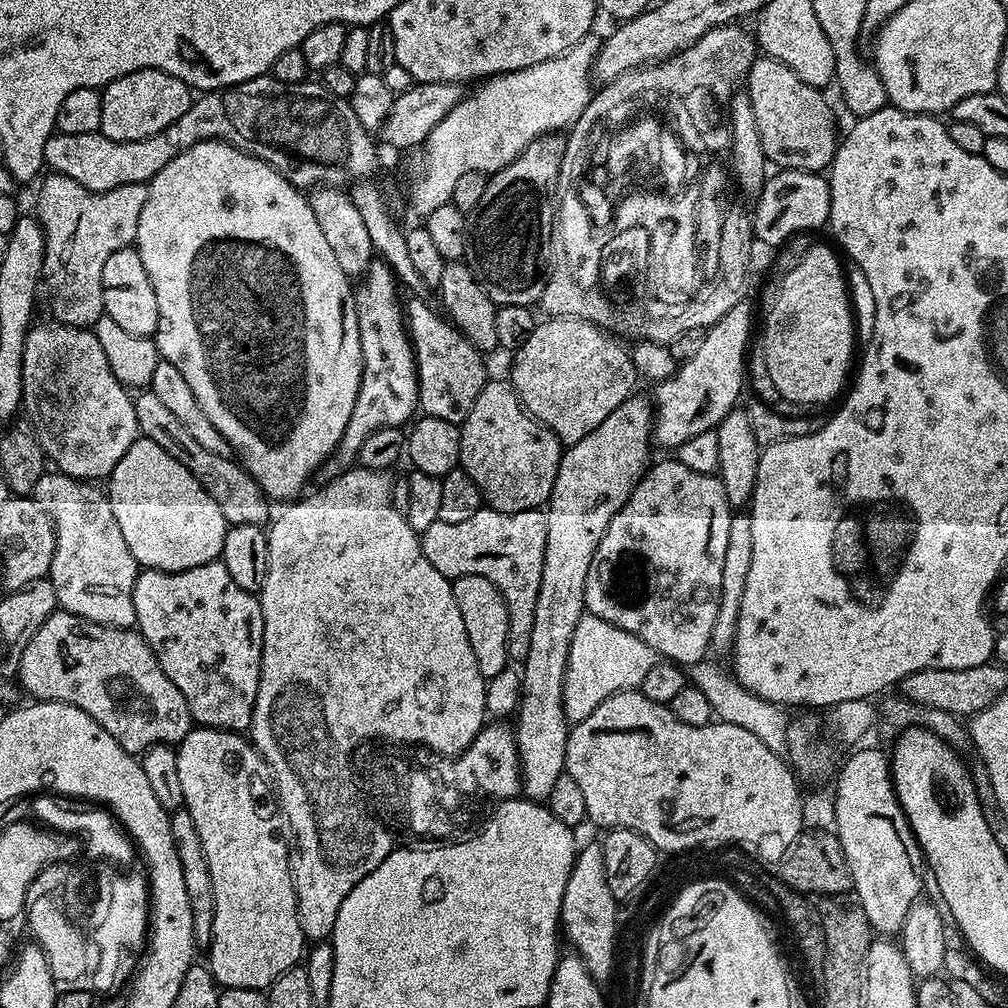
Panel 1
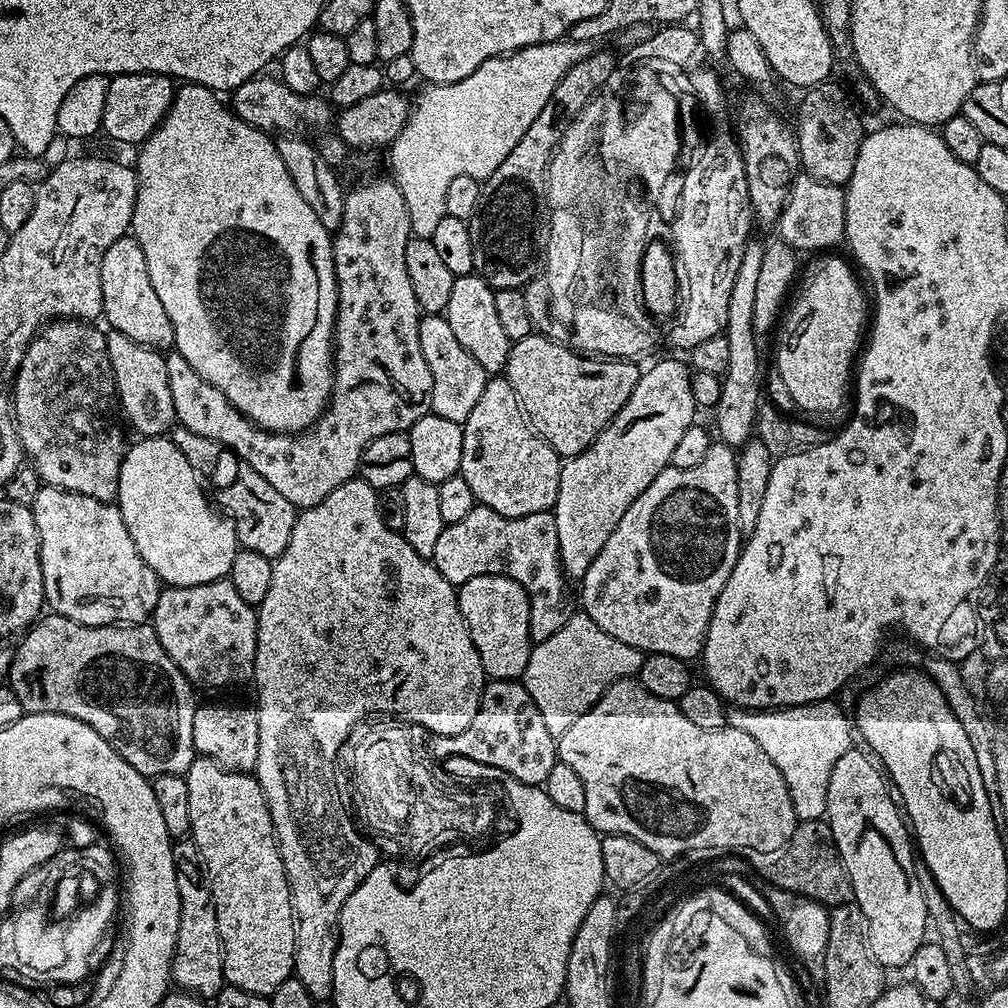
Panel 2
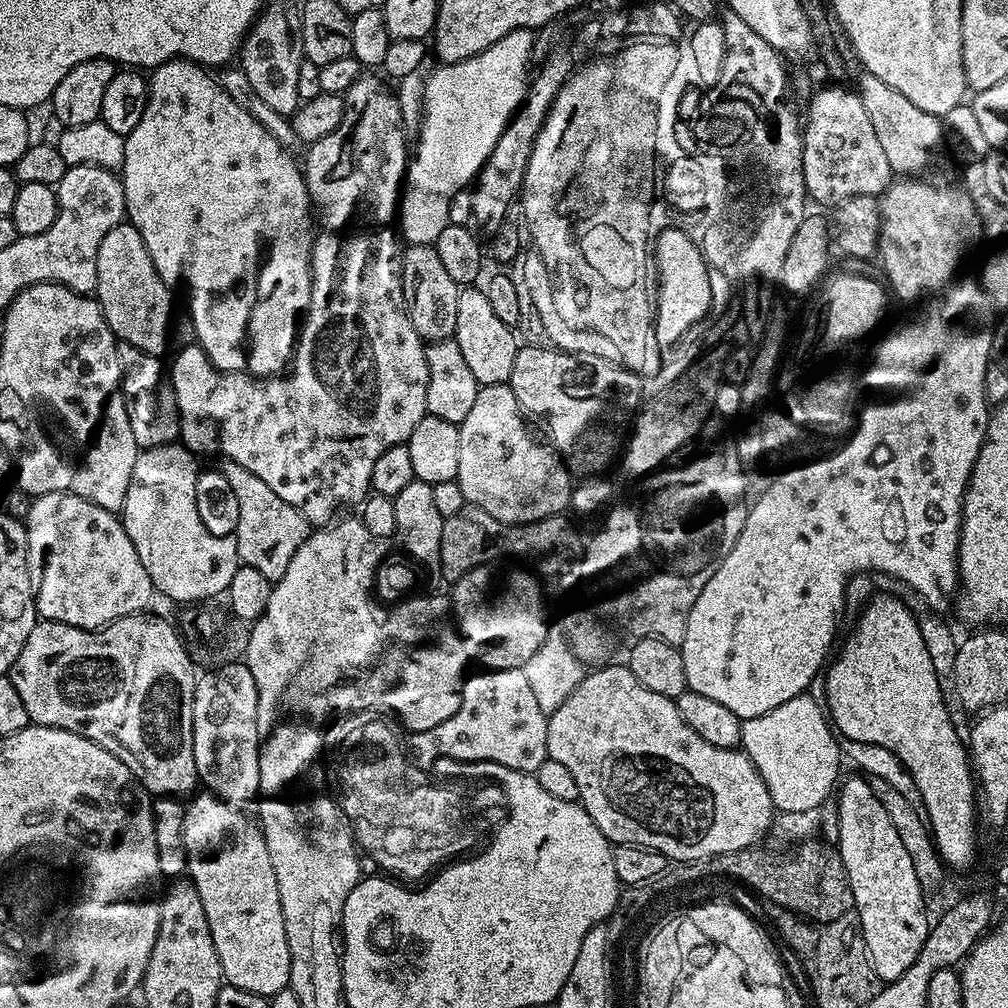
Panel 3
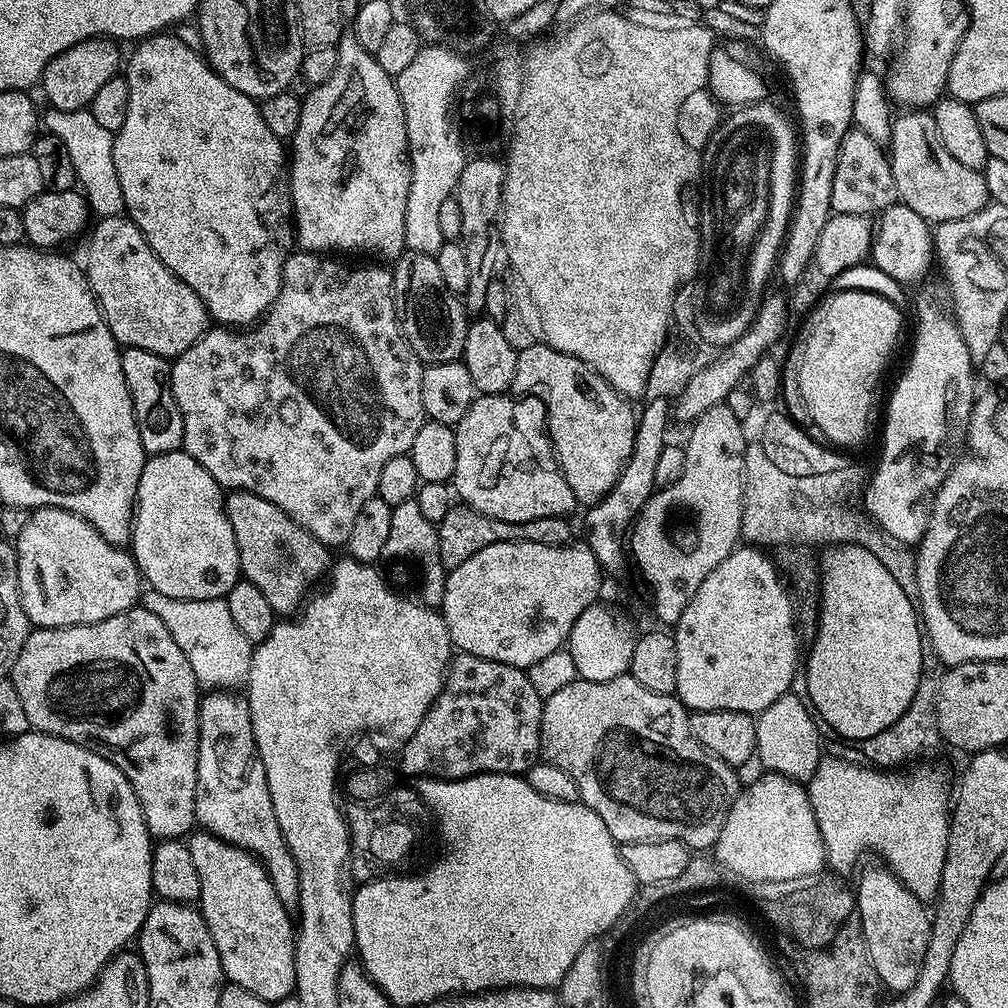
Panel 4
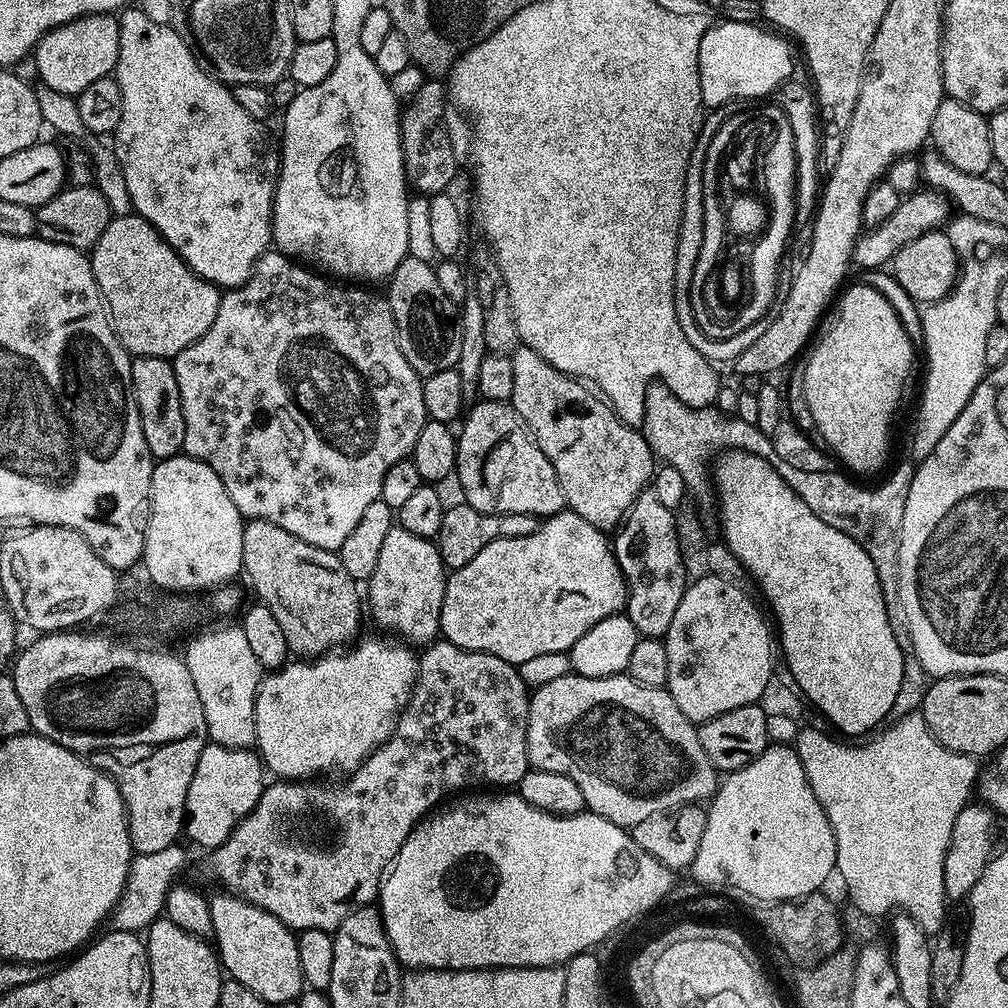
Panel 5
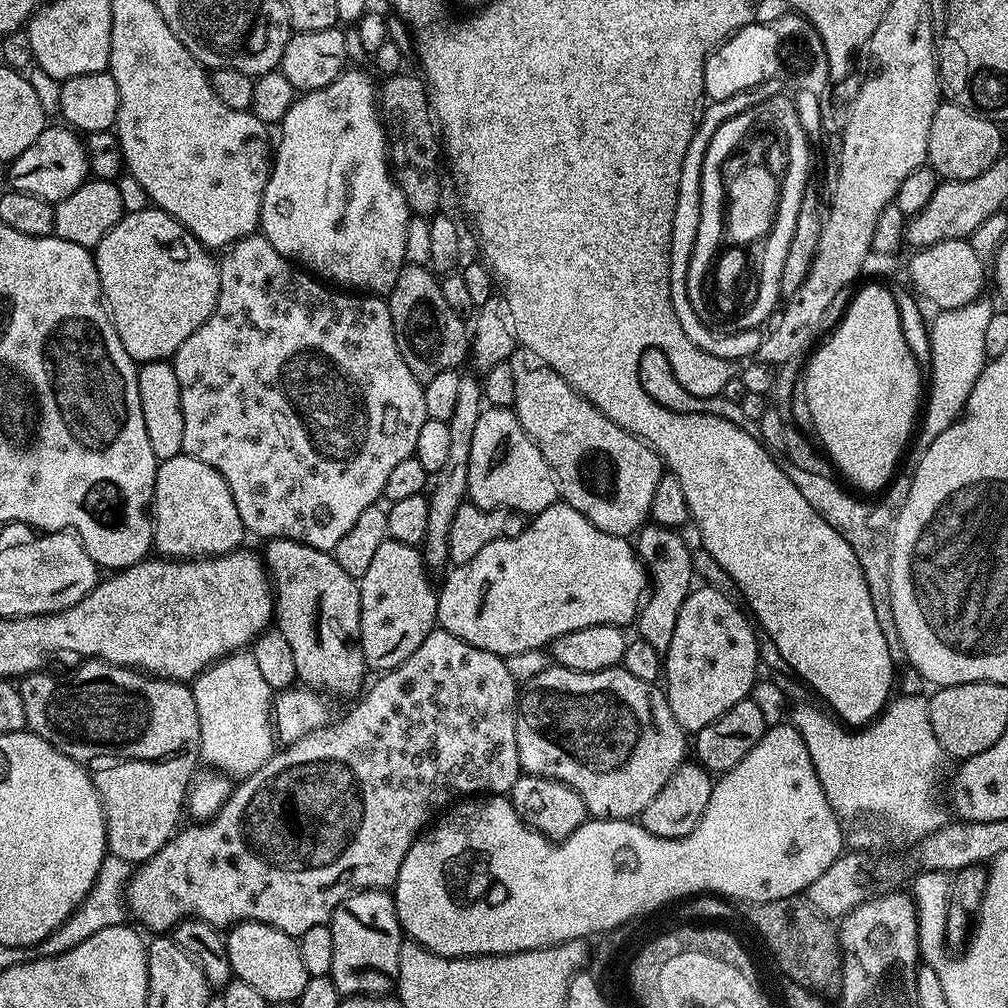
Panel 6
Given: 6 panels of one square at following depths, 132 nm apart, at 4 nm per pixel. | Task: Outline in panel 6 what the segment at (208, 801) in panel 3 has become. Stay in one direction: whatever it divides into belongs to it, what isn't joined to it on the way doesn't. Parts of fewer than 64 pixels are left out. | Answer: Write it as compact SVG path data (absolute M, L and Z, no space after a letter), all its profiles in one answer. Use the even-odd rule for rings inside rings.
M245 922L227 933L226 943L235 979L250 982L250 986L270 1002L299 1001L302 990L306 990L310 982L310 975L303 962L301 945L293 937L268 924Z

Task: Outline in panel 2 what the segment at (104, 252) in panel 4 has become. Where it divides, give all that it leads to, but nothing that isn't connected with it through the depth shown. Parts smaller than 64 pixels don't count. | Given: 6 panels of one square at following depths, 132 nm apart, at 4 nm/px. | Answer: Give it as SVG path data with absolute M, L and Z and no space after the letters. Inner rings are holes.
M130 234L118 238L118 242L106 250L106 258L102 258L102 298L102 316L112 323L111 331L126 334L126 338L134 338L134 342L147 348L168 350L173 347L174 326L170 326L170 318L150 282L150 274L146 271L146 254L142 254L142 246L138 246Z

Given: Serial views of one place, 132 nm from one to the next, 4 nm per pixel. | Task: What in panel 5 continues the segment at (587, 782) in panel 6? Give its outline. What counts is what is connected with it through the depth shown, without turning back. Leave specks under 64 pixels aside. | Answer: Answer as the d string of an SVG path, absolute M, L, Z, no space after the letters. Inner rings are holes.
M569 674L558 678L555 682L546 682L546 686L535 689L528 697L528 725L526 726L526 742L528 743L528 763L537 772L557 772L566 774L577 784L578 790L582 790L584 807L587 811L598 814L610 822L614 822L620 828L631 830L638 822L646 822L646 818L663 813L665 810L675 810L685 804L700 804L711 801L716 795L718 787L718 770L706 758L706 750L702 750L702 742L698 742L696 733L697 725L678 710L674 698L667 687L651 688L634 682L627 674L619 676L607 676L606 678L586 678Z

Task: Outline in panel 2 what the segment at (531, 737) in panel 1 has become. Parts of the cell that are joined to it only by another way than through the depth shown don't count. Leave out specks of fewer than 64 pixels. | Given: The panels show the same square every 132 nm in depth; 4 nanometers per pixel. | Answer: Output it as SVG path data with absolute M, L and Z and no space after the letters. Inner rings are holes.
M660 360L648 369L645 367L634 386L634 394L626 398L626 406L618 410L616 417L601 430L598 438L594 438L589 448L561 463L554 515L558 522L560 565L564 567L564 575L569 581L583 581L586 570L590 570L590 562L598 558L598 550L606 546L606 538L614 534L614 526L622 522L622 514L630 510L634 498L638 498L650 482L654 482L656 475L671 465L674 449L678 447L683 432L697 419L690 368L683 362Z

